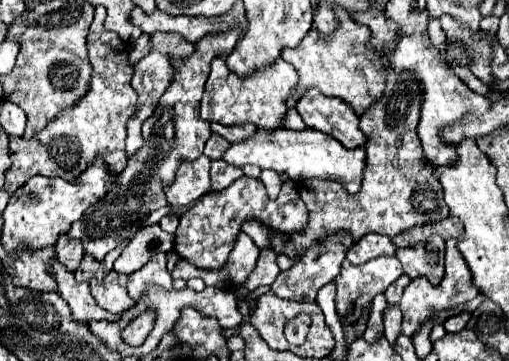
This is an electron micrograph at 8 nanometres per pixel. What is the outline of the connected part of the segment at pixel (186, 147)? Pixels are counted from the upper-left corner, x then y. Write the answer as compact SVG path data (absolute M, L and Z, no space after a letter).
M231 29L225 33L215 33L203 37L195 43L195 53L185 61L175 61L175 77L169 89L159 99L155 113L143 123L143 147L129 157L125 171L117 177L115 185L107 195L91 205L87 213L75 221L71 231L67 233L71 239L79 239L87 255L95 257L95 261L103 261L109 251L113 251L119 243L135 237L139 229L143 229L143 219L159 207L167 207L165 187L173 185L177 169L181 163L191 163L203 155L203 147L211 135L209 123L199 117L199 101L203 97L203 89L209 77L209 67L215 57L227 57L239 41L239 31Z

